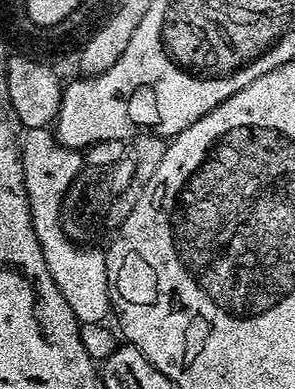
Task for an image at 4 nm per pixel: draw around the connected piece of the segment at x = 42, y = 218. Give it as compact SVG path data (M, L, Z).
M43 126L23 131L20 159L24 187L30 204L32 227L38 236L38 244L46 260L46 268L50 268L50 276L58 292L66 296L66 304L70 304L74 316L82 324L104 322L112 308L110 284L104 259L105 251L103 249L88 250L92 248L72 242L63 228L64 197L86 166L81 151L63 146L56 139L55 133L49 127Z

